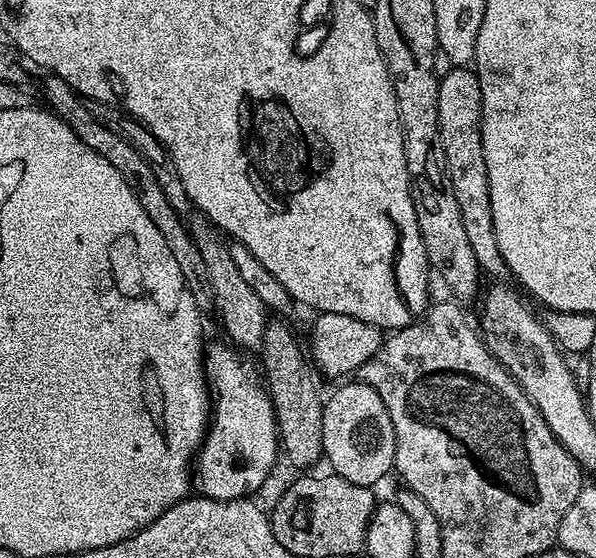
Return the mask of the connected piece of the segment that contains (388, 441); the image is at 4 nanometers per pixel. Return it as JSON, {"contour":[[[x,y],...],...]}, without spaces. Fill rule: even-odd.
{"contour":[[[344,381],[332,396],[324,399],[322,413],[322,445],[324,459],[331,470],[354,485],[375,488],[376,482],[396,465],[396,438],[390,413],[368,383]]]}

